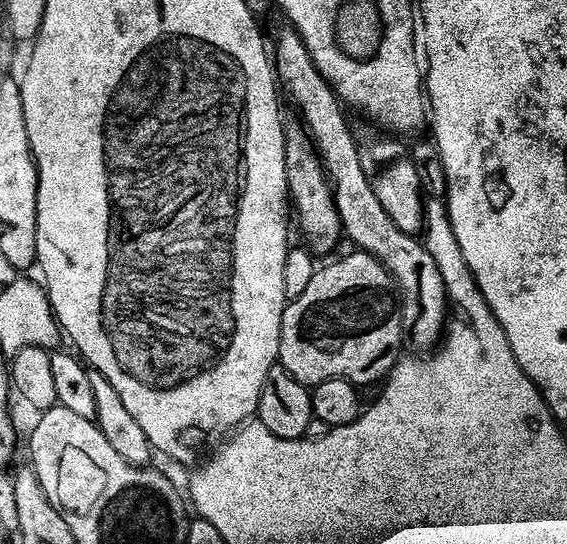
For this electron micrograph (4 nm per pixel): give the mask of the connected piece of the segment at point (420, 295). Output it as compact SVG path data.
M283 26L283 31L272 39L272 62L274 65L274 74L276 82L280 88L281 94L286 95L292 102L298 106L301 122L310 137L314 141L314 147L318 150L318 155L322 158L322 165L326 168L326 173L330 177L330 185L334 189L334 204L338 209L338 216L342 222L342 229L345 238L350 238L354 242L353 246L359 251L367 251L389 269L391 277L395 284L400 288L400 306L402 309L402 333L411 352L426 353L431 350L441 340L448 318L448 304L446 302L446 286L444 277L440 277L440 269L436 269L436 261L432 261L432 253L428 253L421 238L401 232L396 227L392 218L388 217L384 208L380 205L379 198L373 193L371 176L367 168L361 161L358 153L358 144L355 138L355 132L352 127L346 124L347 112L340 102L334 90L327 83L326 78L319 73L308 49L304 45L302 38L294 32L293 27Z

